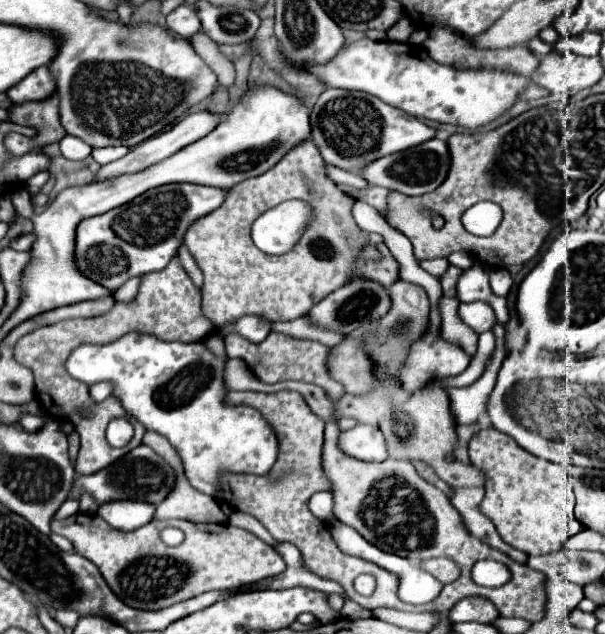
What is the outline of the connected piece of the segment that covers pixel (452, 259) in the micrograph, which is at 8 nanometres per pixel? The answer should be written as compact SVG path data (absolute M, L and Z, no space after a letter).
M454 252L454 254L448 256L448 262L454 264L454 266L458 266L458 268L462 268L462 270L466 270L466 268L472 266L474 258L472 258L470 252Z

